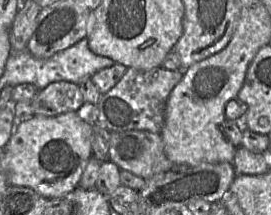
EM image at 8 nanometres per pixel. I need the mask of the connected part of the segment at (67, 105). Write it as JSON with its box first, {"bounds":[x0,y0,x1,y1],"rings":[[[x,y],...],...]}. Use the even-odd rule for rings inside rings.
{"bounds":[32,81,84,117],"rings":[[[67,81],[49,84],[39,90],[32,100],[34,115],[47,117],[77,112],[83,104],[84,99],[79,86]]]}

